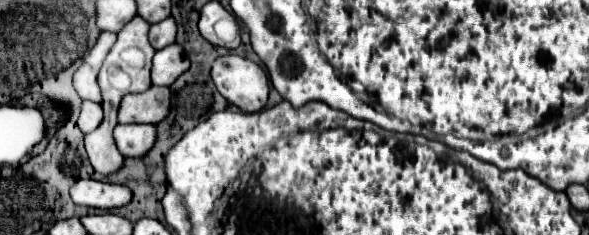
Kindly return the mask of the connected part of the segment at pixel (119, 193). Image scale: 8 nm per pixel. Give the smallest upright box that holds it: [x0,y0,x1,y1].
[70,180,130,208]

